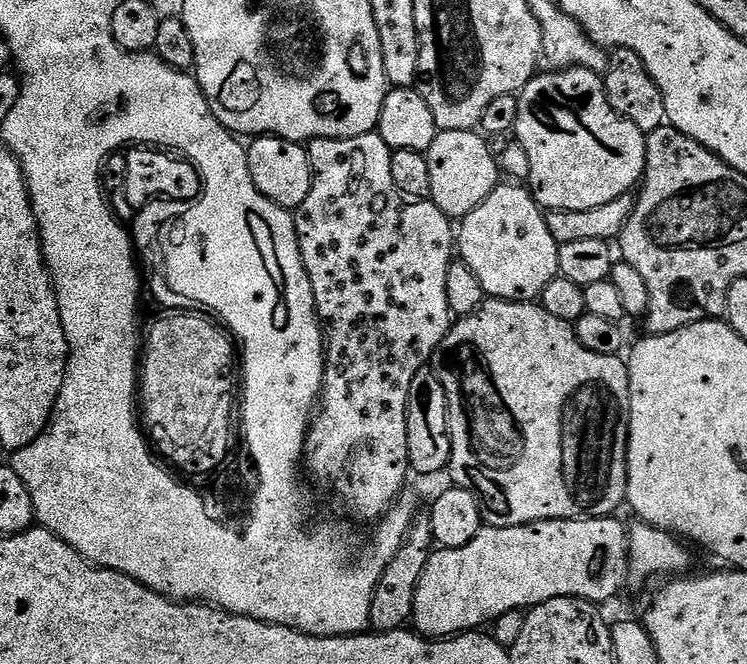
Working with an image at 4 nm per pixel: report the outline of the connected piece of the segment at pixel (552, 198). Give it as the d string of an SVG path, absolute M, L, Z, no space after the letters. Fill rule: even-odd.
M589 68L544 70L533 76L530 83L524 87L524 91L518 96L518 122L514 129L514 140L515 143L522 146L522 150L526 150L526 155L530 157L530 174L526 184L537 204L545 210L594 210L594 206L606 206L606 202L614 202L614 198L629 195L641 183L644 175L646 146L648 145L645 132L638 130L638 126L634 126L634 122L630 122L616 113L614 106L610 106L610 102L606 98L601 73L592 72Z

